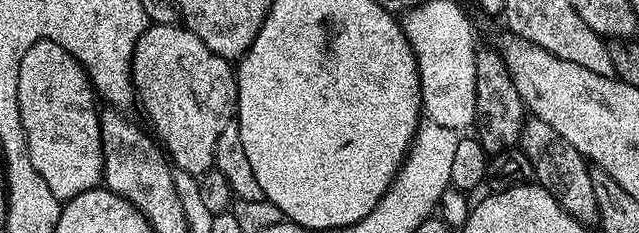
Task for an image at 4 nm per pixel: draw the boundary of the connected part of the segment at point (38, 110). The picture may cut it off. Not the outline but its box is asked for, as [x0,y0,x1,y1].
[17,41,103,203]

